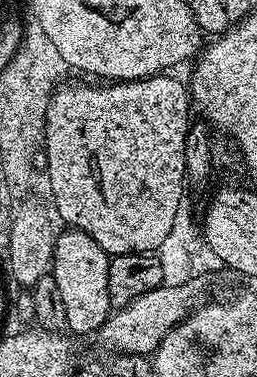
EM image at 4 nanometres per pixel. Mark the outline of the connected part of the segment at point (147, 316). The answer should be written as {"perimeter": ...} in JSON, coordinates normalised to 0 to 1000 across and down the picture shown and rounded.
{"perimeter":[[[634,756],[560,777],[560,788],[529,788],[529,798],[447,822],[412,844],[374,883],[374,899],[432,920],[424,928],[444,936],[595,944],[630,912],[630,891],[739,838],[743,825],[724,817],[732,772],[735,759],[724,756]]]}

